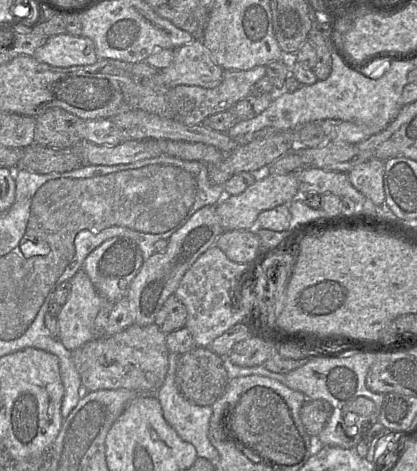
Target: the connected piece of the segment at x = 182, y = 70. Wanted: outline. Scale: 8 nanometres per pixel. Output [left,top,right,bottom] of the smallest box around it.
[140,40,223,90]

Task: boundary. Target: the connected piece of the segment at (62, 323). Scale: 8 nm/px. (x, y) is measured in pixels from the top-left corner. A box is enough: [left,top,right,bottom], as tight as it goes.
[57,268,102,351]

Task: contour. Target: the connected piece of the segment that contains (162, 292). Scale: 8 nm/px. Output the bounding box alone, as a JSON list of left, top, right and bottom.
[127,205,223,326]

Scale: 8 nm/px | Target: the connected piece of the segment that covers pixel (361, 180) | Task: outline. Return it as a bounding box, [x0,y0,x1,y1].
[348,159,385,205]

